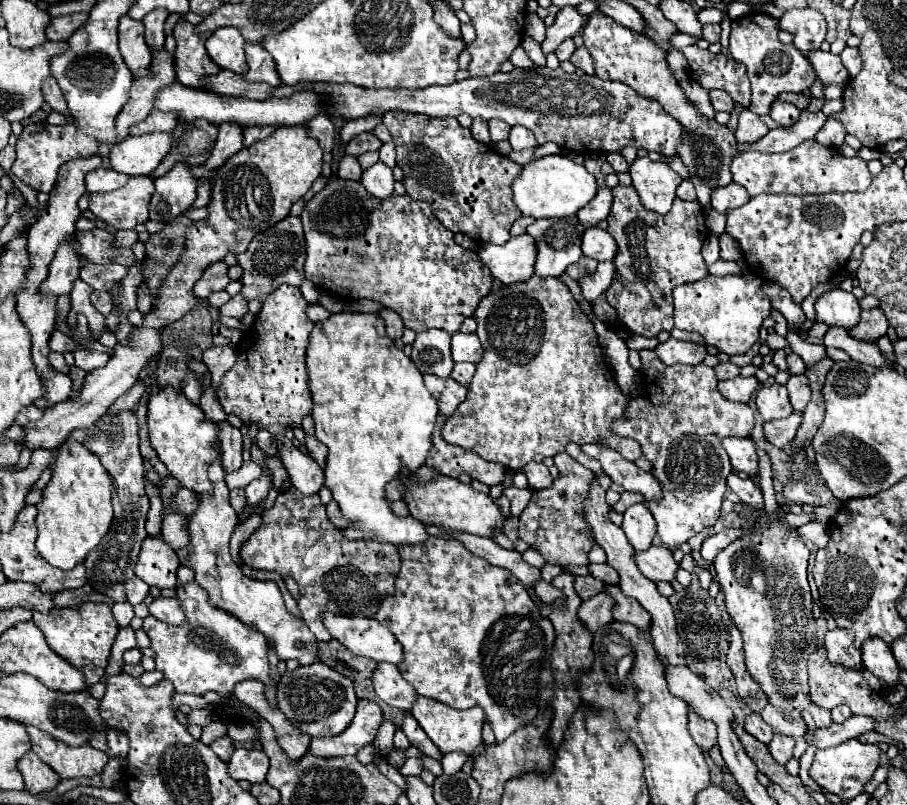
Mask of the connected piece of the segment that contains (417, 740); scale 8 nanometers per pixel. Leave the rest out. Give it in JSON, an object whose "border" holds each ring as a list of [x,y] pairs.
{"border":[[[411,714],[405,716],[401,730],[407,734],[411,746],[419,748],[425,756],[431,756],[431,758],[435,758],[435,760],[441,760],[441,758],[443,758],[443,754],[431,744],[431,740],[427,740],[427,736],[423,736],[423,728],[419,728],[419,724],[415,724],[415,718],[413,718]]]}

